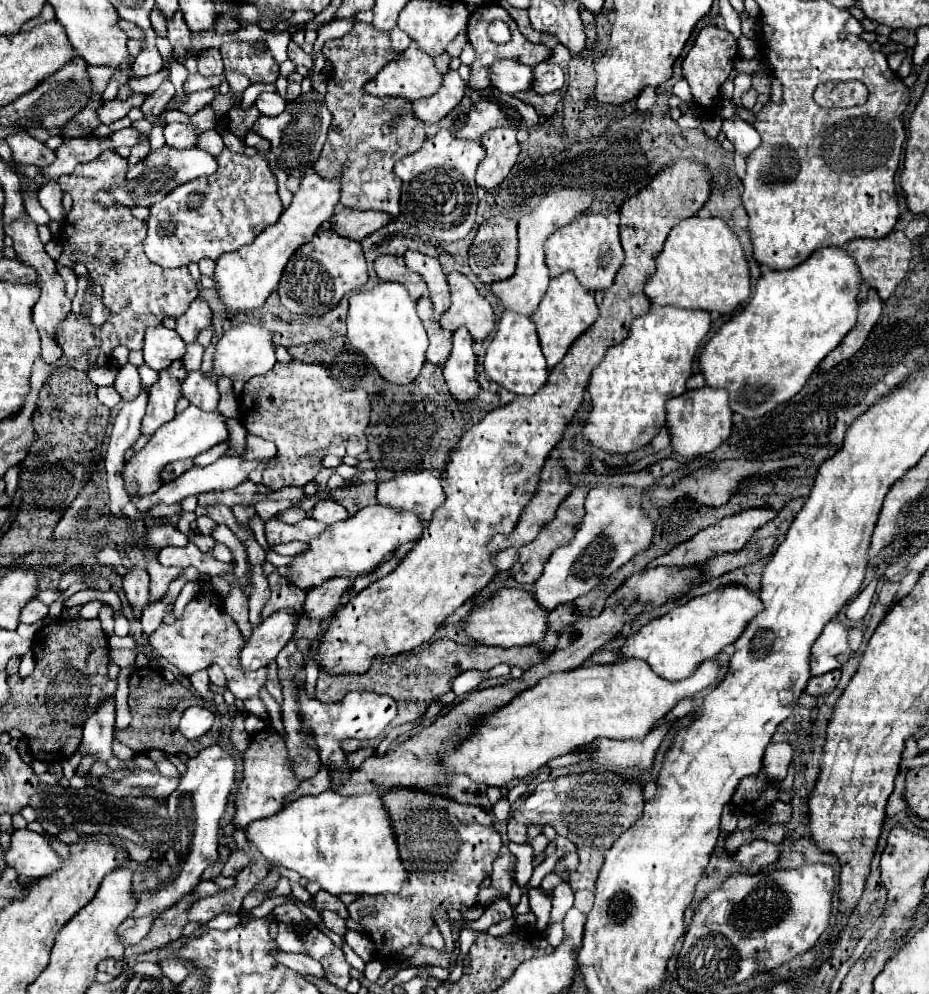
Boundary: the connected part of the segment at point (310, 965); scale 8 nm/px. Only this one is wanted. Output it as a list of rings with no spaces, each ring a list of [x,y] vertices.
[[[273,950],[271,954],[275,956],[277,962],[281,962],[283,966],[287,966],[299,974],[313,974],[317,978],[323,978],[323,970],[319,968],[319,962],[311,960],[311,956],[307,956],[307,954],[285,954],[281,950]]]

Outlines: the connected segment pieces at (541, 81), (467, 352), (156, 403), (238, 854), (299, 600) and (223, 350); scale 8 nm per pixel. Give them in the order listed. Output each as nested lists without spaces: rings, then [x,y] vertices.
[[[539,62],[533,68],[533,82],[531,82],[531,90],[537,94],[549,94],[555,90],[563,88],[565,82],[565,74],[557,64],[551,62]]]
[[[459,328],[453,334],[453,352],[443,366],[443,376],[449,392],[457,402],[471,402],[479,394],[477,382],[477,360],[473,354],[473,340],[467,328]]]
[[[175,360],[171,368],[159,372],[159,380],[151,386],[149,392],[149,404],[147,414],[143,418],[141,432],[151,436],[157,428],[163,426],[163,422],[173,420],[175,416],[175,404],[181,398],[181,382],[185,380],[187,370],[183,368],[181,360]]]
[[[237,848],[237,850],[231,854],[229,862],[225,864],[223,874],[225,874],[225,876],[237,876],[249,862],[251,862],[251,856],[249,856],[243,848]]]
[[[277,572],[269,574],[269,588],[271,588],[271,598],[267,602],[267,606],[263,608],[263,618],[285,610],[285,608],[295,608],[297,612],[303,610],[303,602],[305,602],[305,590],[297,590],[295,586],[291,586],[283,576],[279,576]]]
[[[241,324],[221,336],[217,342],[217,350],[213,356],[213,374],[215,376],[225,376],[229,380],[241,380],[249,382],[253,376],[265,374],[271,366],[275,366],[275,344],[273,344],[273,334],[261,326],[249,326]]]

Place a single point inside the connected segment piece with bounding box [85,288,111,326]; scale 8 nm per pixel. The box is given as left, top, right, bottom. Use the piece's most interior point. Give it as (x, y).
(99, 314)

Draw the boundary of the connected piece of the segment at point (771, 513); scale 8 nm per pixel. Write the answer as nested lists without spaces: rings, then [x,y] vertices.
[[[751,508],[751,510],[745,510],[745,512],[741,512],[741,514],[727,516],[727,518],[719,520],[715,526],[709,526],[709,528],[697,532],[691,540],[681,542],[681,544],[675,546],[671,552],[667,552],[667,554],[655,558],[647,568],[661,566],[661,564],[665,564],[665,566],[703,564],[703,562],[707,562],[707,560],[713,558],[713,556],[719,556],[719,554],[725,554],[725,552],[735,552],[735,550],[743,548],[743,546],[751,540],[753,532],[755,532],[757,528],[761,528],[763,524],[767,524],[769,520],[773,520],[775,516],[777,516],[777,510],[773,510],[773,508]]]

